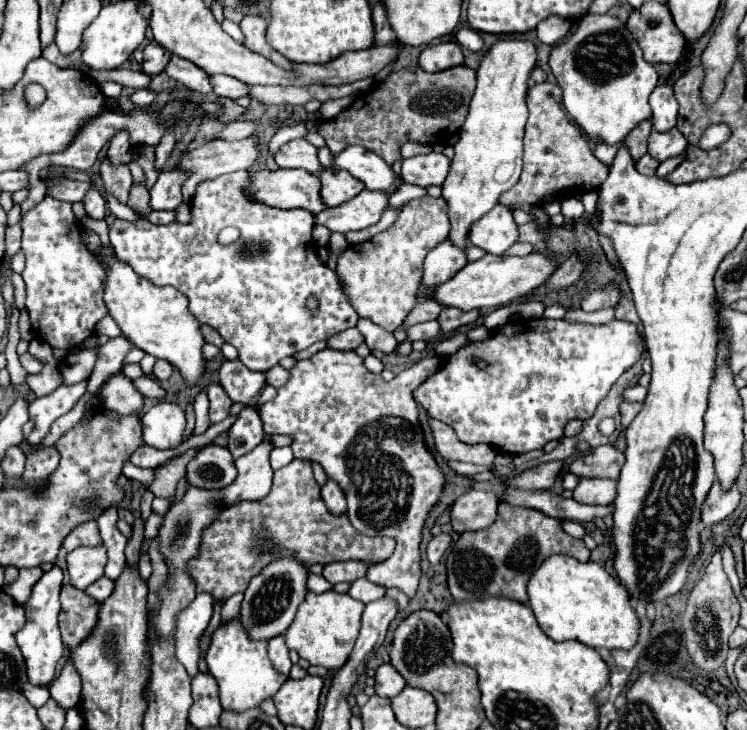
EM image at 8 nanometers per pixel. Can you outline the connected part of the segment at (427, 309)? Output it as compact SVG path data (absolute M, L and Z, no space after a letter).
M425 301L413 307L413 311L405 317L405 325L415 325L415 323L423 323L423 321L431 321L437 319L441 315L441 311L445 309L445 305L437 305L435 301Z

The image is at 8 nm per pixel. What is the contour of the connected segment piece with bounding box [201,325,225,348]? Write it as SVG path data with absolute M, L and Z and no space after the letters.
M207 325L201 326L201 332L203 333L205 342L212 343L218 348L221 348L221 346L225 343L224 339L220 336L220 334L215 329Z

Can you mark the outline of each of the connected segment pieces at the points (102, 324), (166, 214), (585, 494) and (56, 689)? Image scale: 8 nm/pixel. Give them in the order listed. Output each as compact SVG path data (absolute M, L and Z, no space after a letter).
M109 315L103 317L96 325L96 332L102 335L106 335L110 338L119 336L121 330Z
M151 211L151 213L147 215L147 219L149 219L151 223L165 225L165 223L175 221L175 211Z
M581 477L573 491L573 499L587 505L609 505L617 497L617 483L613 479L587 479Z
M71 661L63 663L61 675L49 685L49 693L63 709L71 709L77 705L81 695L81 677L77 677Z

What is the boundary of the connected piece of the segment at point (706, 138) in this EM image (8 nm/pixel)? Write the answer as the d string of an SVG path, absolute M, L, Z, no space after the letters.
M725 123L709 125L707 133L701 135L701 141L699 141L697 147L699 147L699 149L705 149L705 151L709 151L709 149L713 149L713 147L719 147L719 145L723 145L723 143L729 139L729 133L731 133L731 129L729 129L729 125L725 125Z

